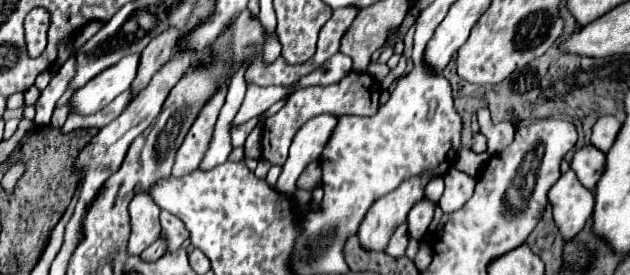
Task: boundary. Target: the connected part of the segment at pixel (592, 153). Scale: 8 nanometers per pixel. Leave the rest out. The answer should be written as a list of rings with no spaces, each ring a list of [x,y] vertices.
[[[586,145],[584,149],[574,151],[572,171],[578,175],[582,185],[586,185],[588,189],[596,187],[598,179],[602,177],[604,165],[606,165],[606,155],[594,145]]]

